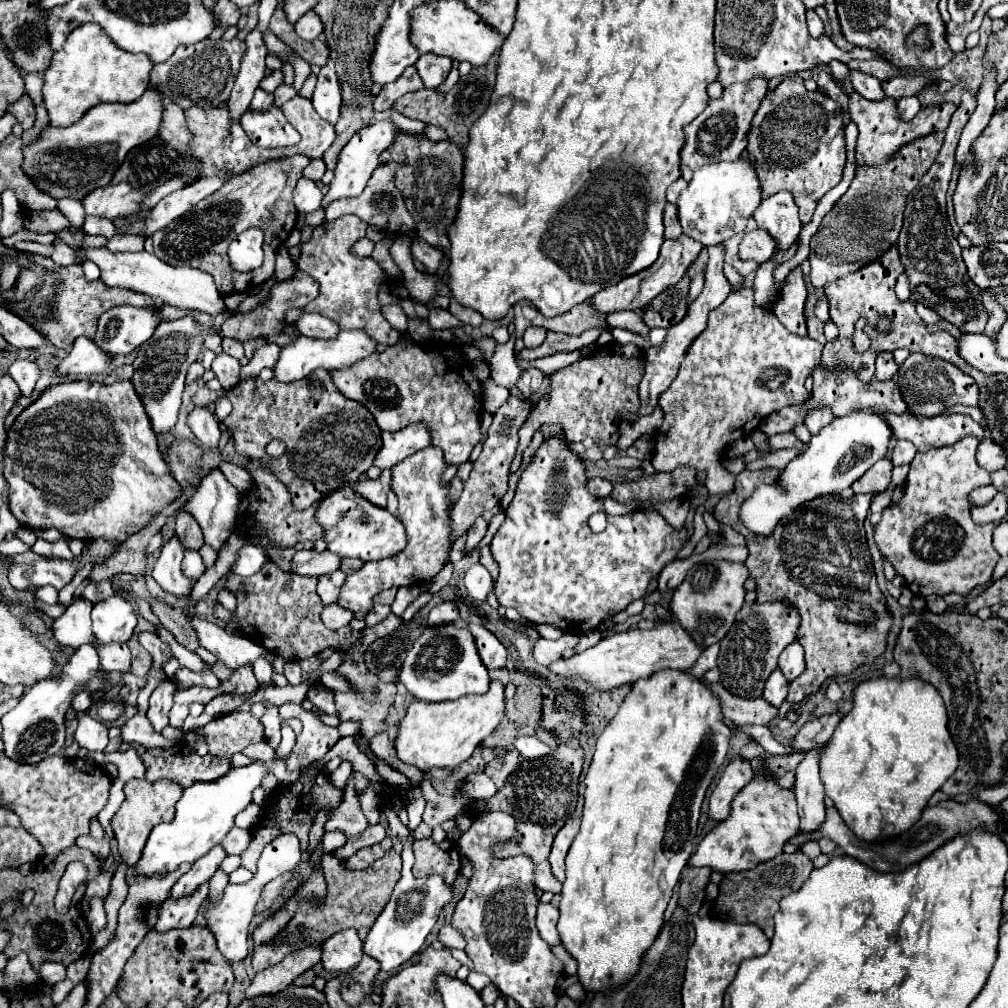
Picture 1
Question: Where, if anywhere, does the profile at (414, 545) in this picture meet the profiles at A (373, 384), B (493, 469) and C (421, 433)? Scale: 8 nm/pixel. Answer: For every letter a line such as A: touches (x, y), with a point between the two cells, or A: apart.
A: touches (442, 453)
B: touches (450, 522)
C: touches (410, 455)

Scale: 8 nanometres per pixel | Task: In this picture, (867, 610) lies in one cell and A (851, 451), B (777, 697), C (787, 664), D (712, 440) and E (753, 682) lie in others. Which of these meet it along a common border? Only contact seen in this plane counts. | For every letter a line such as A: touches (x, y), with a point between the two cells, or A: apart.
A: touches (782, 519)
B: touches (787, 691)
C: touches (804, 660)
D: touches (733, 486)
E: touches (790, 606)

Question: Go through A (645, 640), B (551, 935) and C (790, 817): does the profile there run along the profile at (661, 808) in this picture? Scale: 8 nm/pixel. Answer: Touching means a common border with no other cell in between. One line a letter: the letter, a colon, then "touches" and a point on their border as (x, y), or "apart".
A: touches (658, 671)
B: touches (556, 926)
C: touches (690, 855)

